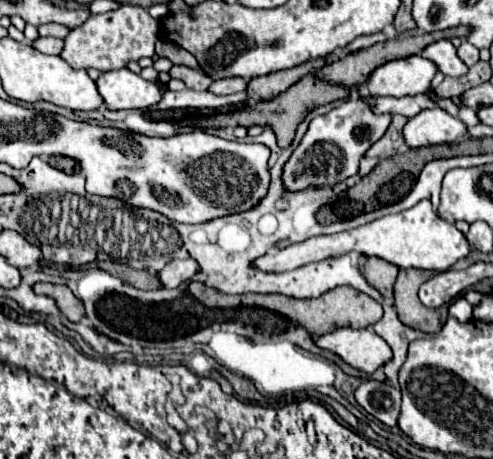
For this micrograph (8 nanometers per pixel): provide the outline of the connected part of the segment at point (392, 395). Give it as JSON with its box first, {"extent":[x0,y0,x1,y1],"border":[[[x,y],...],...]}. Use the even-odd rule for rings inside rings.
{"extent":[356,380,400,426],"border":[[[364,380],[356,388],[356,400],[358,404],[384,422],[386,426],[396,426],[398,424],[398,414],[400,414],[400,390],[396,390],[390,382],[378,382],[378,380]]]}

